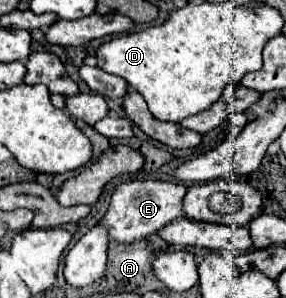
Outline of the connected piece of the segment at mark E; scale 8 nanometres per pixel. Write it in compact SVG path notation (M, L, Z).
M127 180L119 184L111 194L111 204L103 218L109 228L109 238L129 244L149 236L151 232L159 232L163 226L167 226L167 222L183 216L185 190L187 188L183 184L163 180Z

